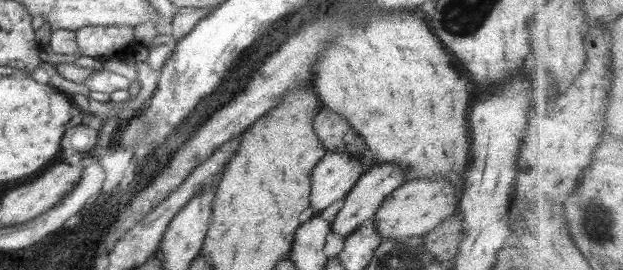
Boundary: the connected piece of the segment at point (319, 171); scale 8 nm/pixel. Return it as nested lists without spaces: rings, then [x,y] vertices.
[[[327,152],[316,164],[311,175],[311,209],[307,216],[320,215],[334,201],[342,199],[363,174],[363,163],[358,156],[348,152]]]

